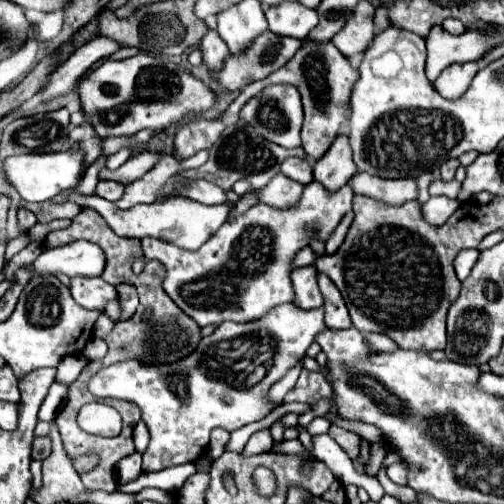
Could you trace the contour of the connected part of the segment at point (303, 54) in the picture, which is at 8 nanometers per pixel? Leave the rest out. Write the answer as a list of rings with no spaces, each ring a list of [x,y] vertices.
[[[305,41],[301,45],[301,49],[295,53],[295,57],[283,69],[271,73],[267,79],[245,86],[228,109],[217,119],[223,121],[227,126],[235,125],[245,102],[260,93],[267,85],[291,83],[293,87],[297,87],[297,91],[301,93],[301,99],[303,99],[303,111],[305,111],[305,121],[303,121],[303,129],[301,129],[303,149],[311,159],[319,161],[327,153],[327,149],[331,147],[335,137],[341,133],[341,123],[347,117],[351,85],[355,85],[357,79],[359,79],[359,71],[349,65],[349,59],[331,41],[327,41],[327,43]]]

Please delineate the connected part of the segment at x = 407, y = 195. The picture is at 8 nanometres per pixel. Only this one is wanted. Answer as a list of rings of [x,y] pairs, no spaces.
[[[357,173],[349,185],[357,195],[375,197],[391,205],[401,205],[403,201],[417,199],[417,181],[415,179],[381,179],[371,177],[369,173]]]

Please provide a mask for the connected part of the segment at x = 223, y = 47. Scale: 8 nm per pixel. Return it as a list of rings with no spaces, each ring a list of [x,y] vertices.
[[[207,31],[201,39],[201,51],[203,51],[203,61],[205,65],[215,71],[215,69],[221,69],[225,57],[229,55],[229,49],[227,49],[227,43],[219,37],[217,31]]]

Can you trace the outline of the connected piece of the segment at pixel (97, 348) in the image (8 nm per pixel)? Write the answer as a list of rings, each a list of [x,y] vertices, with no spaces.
[[[91,339],[91,341],[85,345],[85,349],[83,349],[83,355],[87,357],[87,361],[101,359],[101,357],[105,357],[105,353],[107,353],[107,345],[105,345],[103,339]]]

